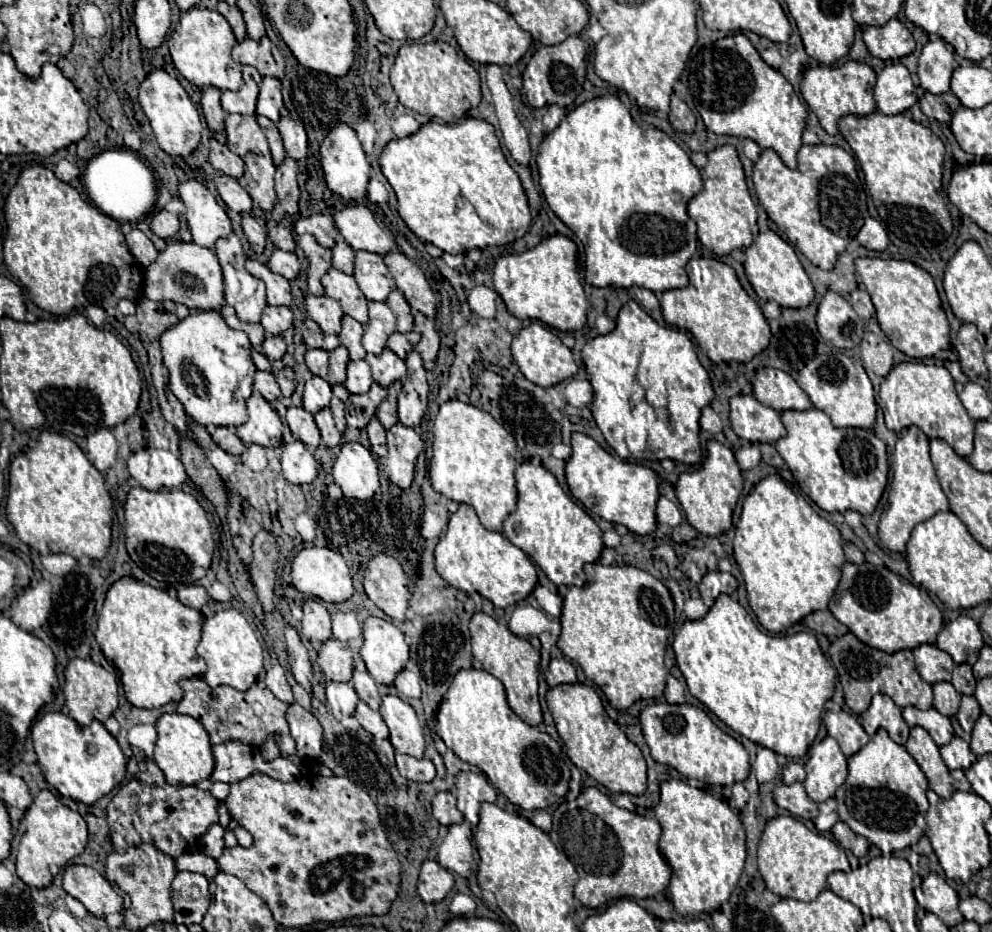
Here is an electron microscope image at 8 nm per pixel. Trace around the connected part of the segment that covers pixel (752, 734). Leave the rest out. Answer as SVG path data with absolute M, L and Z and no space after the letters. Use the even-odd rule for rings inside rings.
M720 595L720 597L716 599L714 607L706 613L704 619L686 621L686 623L680 627L680 631L676 633L676 647L674 647L674 643L672 643L672 649L674 649L674 653L676 653L676 663L678 663L682 675L684 675L684 679L686 679L686 683L688 683L690 693L692 693L700 703L704 703L704 705L706 705L720 721L724 721L730 729L734 729L736 733L740 733L740 735L744 735L746 739L754 741L756 745L762 745L762 747L772 749L774 753L780 753L780 755L786 755L786 757L802 757L802 755L806 755L808 747L812 745L812 741L814 741L816 735L818 735L818 729L820 729L820 723L822 723L822 709L824 709L824 703L826 703L828 699L832 699L832 695L834 695L834 683L836 683L836 669L834 669L834 667L828 663L828 659L824 657L824 653L822 653L822 649L820 649L820 645L818 645L814 633L802 631L802 633L784 635L784 637L770 637L770 635L762 633L762 631L756 627L756 623L752 621L752 617L746 613L746 609L744 609L738 601L734 601L734 599L728 597L728 595Z

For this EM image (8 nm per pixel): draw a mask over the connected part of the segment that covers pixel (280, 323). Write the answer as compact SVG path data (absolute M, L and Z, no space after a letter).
M268 305L262 313L260 323L266 329L266 335L282 335L286 329L292 327L292 319L294 319L294 313L290 307Z

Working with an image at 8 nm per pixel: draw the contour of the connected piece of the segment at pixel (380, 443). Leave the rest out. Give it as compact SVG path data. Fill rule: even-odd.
M376 417L370 419L368 423L368 435L370 435L370 447L372 451L378 455L378 457L384 457L386 455L386 429L380 425L380 421Z

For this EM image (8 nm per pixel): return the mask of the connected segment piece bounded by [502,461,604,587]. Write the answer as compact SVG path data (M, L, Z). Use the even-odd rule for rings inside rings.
M530 461L516 467L518 509L504 521L504 537L520 547L554 585L584 585L584 565L596 563L604 543L602 531L594 519L558 485L556 477L542 465Z

